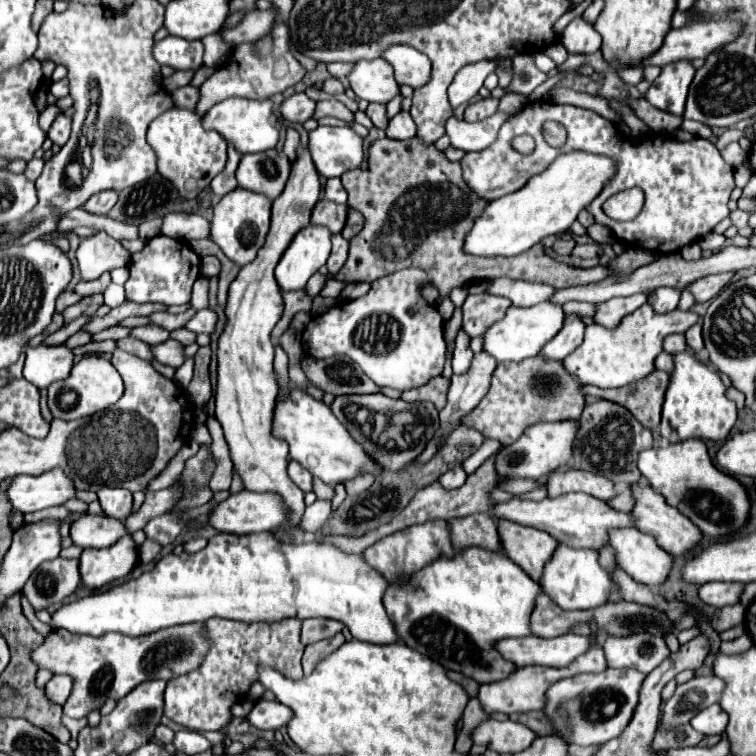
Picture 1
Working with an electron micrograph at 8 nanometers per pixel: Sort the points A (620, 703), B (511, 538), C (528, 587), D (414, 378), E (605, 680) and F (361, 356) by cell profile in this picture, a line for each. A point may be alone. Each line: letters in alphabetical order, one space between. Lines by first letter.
A E
B
C
D F

